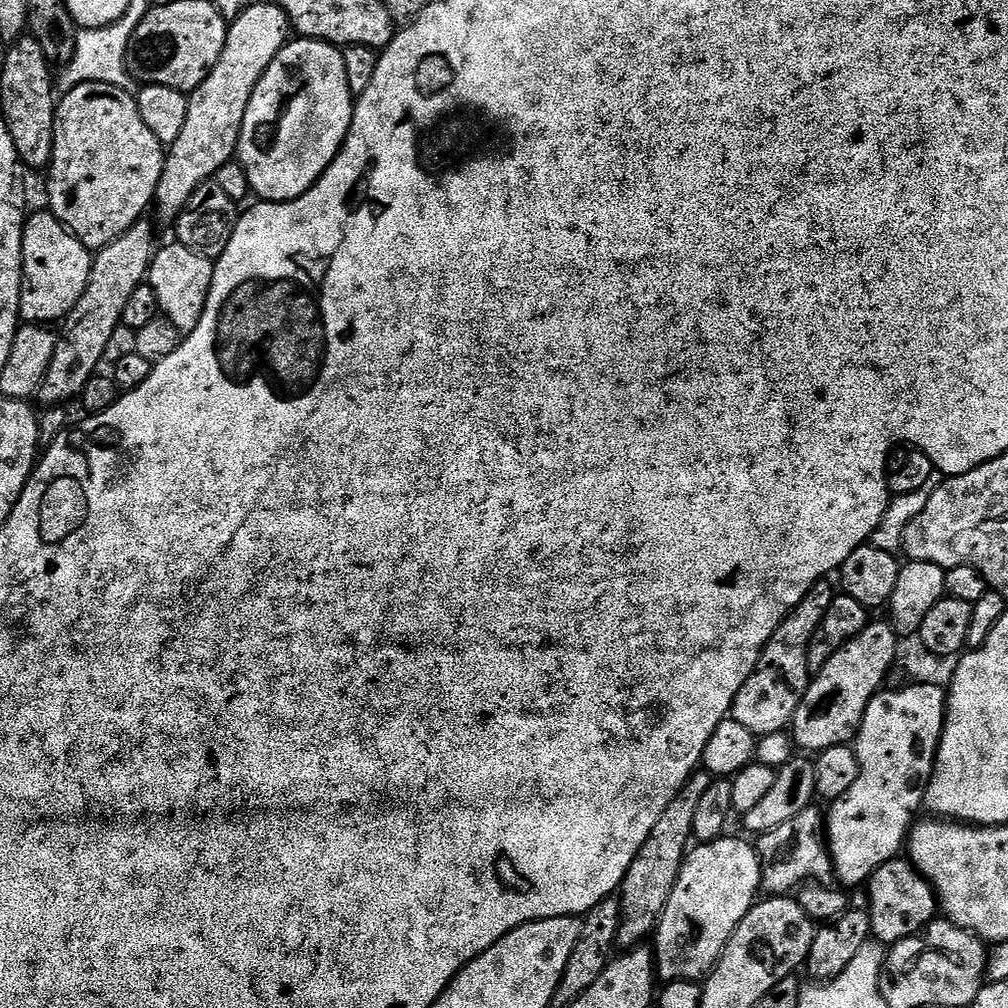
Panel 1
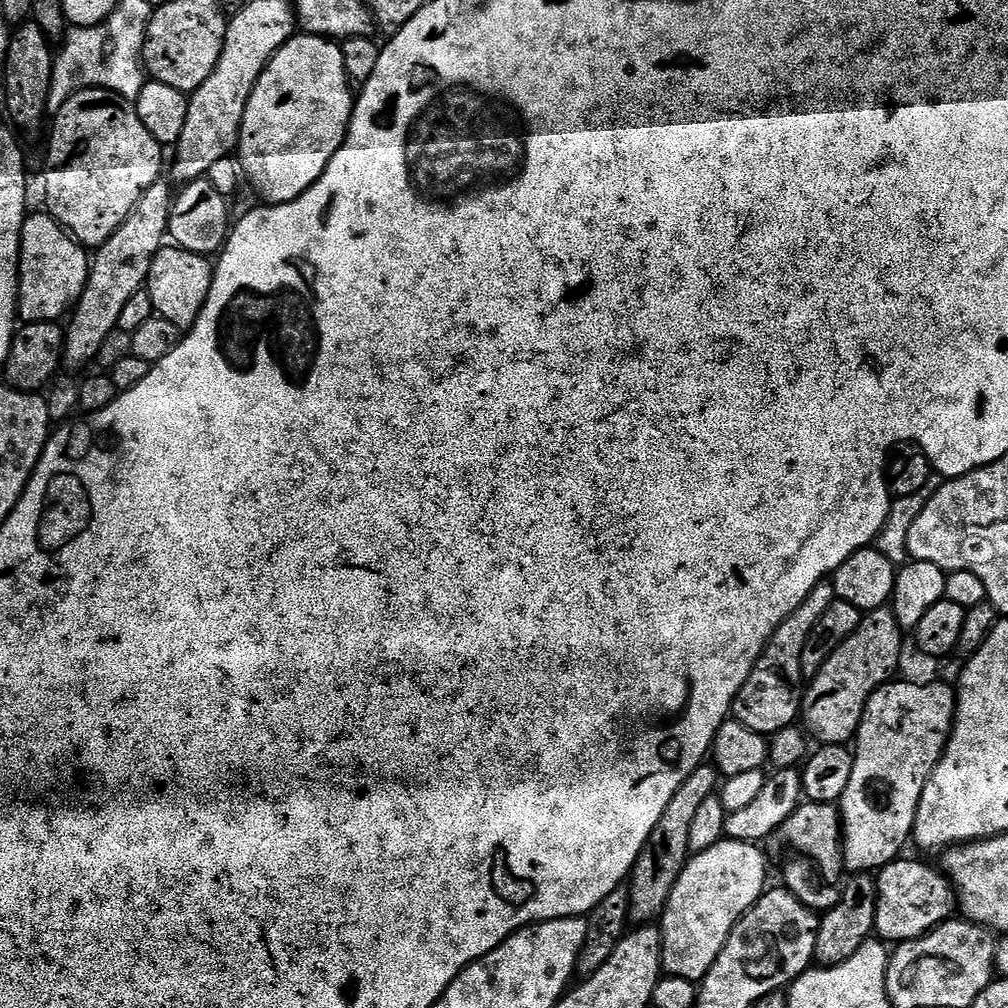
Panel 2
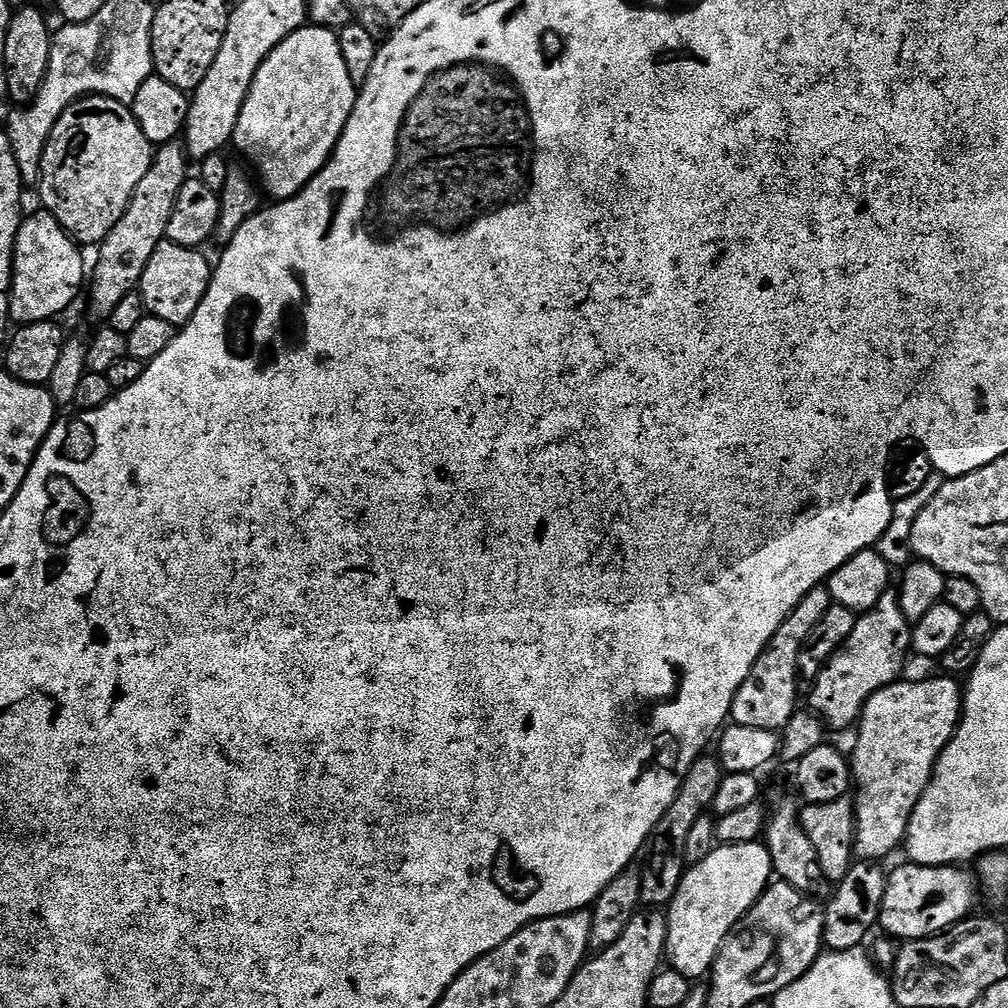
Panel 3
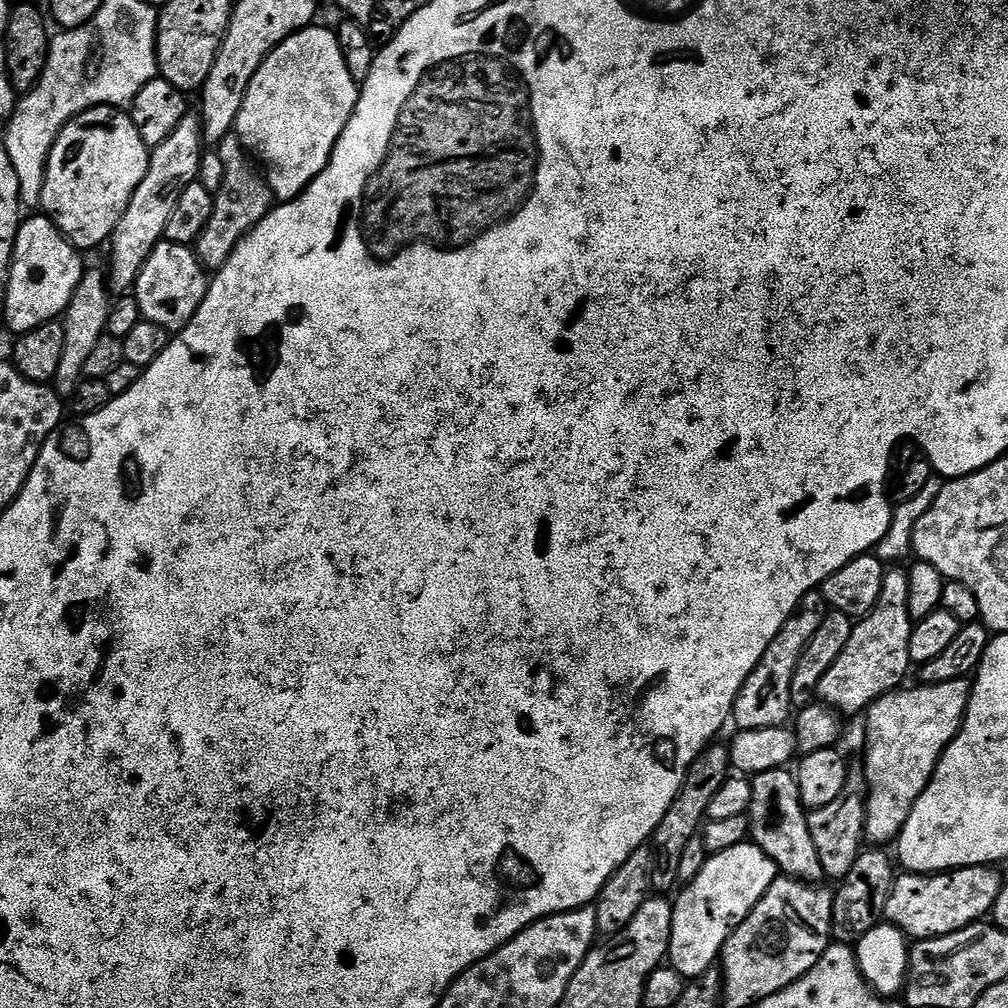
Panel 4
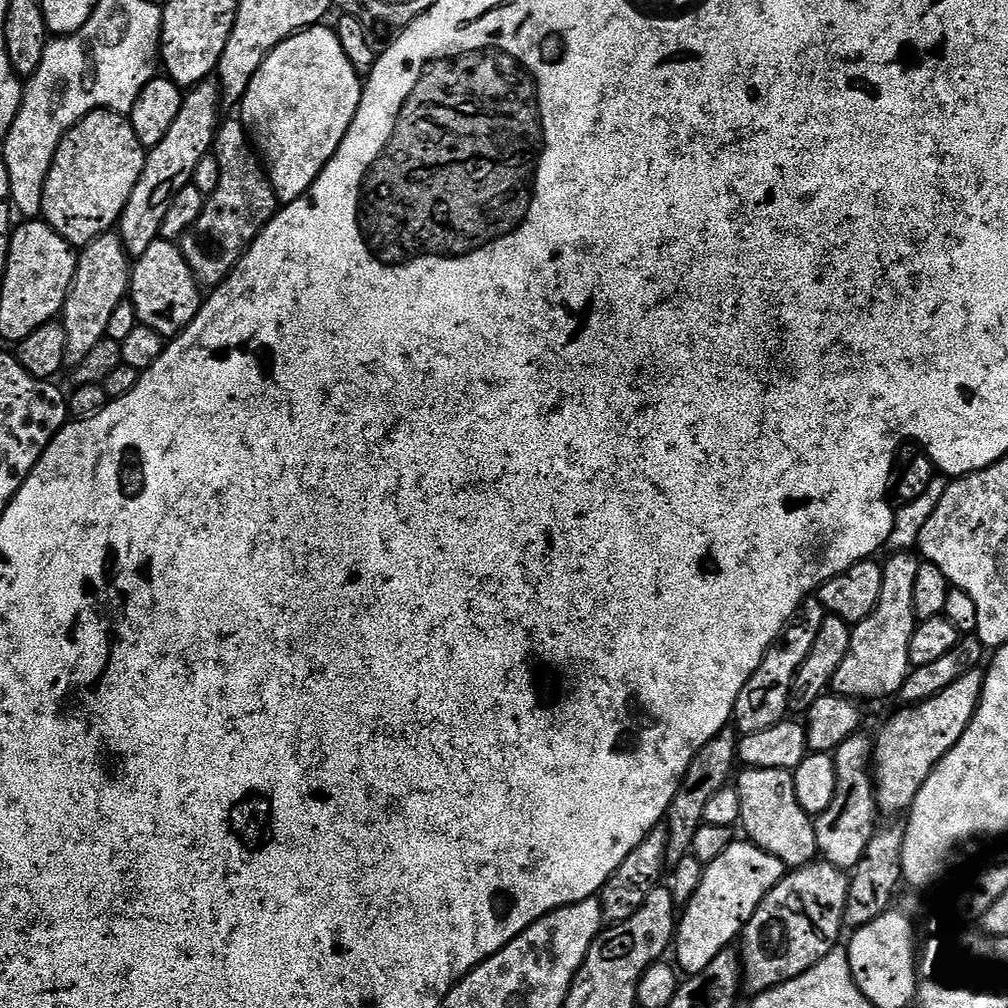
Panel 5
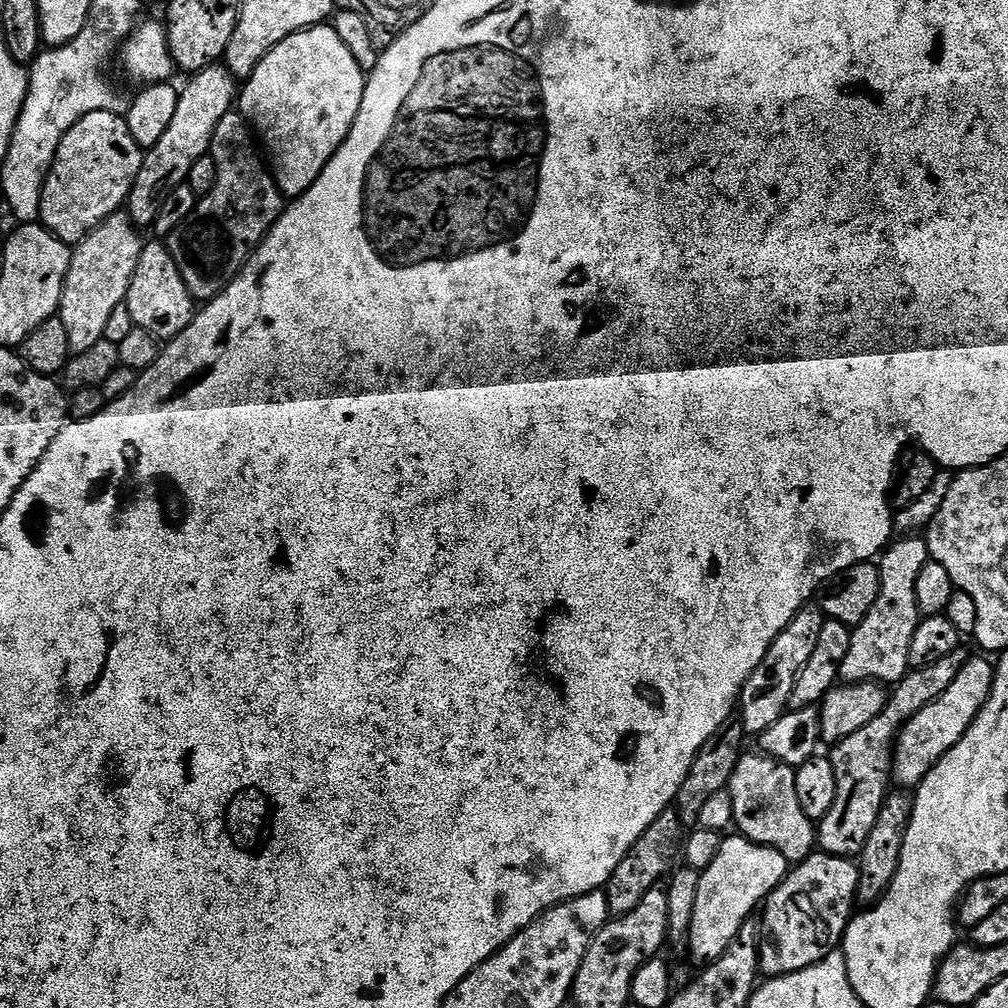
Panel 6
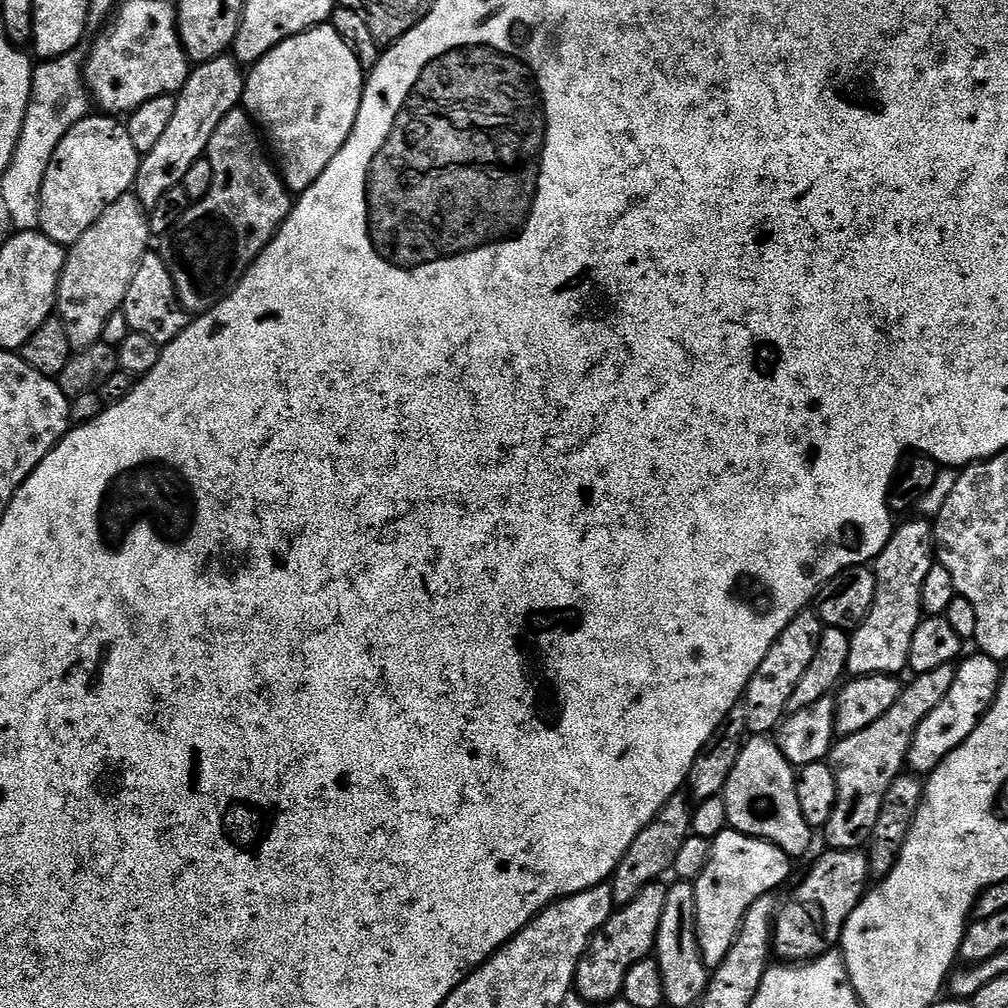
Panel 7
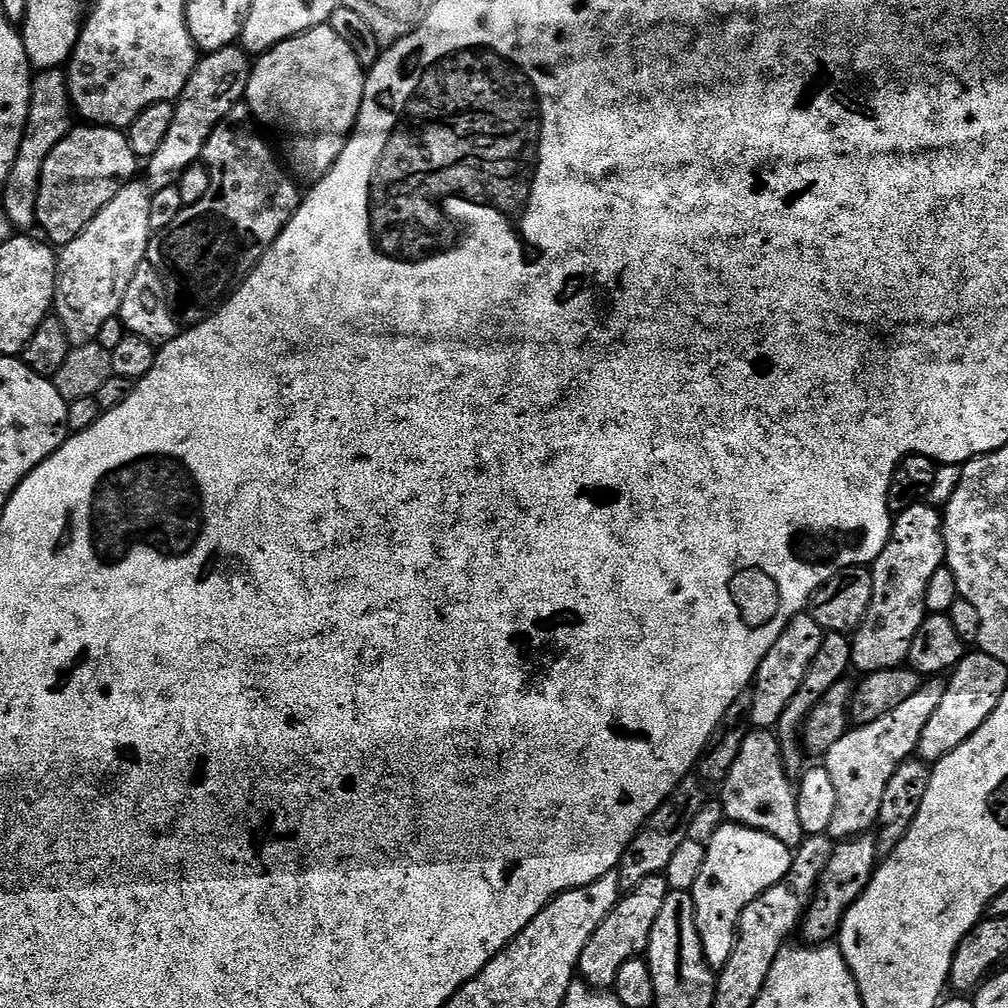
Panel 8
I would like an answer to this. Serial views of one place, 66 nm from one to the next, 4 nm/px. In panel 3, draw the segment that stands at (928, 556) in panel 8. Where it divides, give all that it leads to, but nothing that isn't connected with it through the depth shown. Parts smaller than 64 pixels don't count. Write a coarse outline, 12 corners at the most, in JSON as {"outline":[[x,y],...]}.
{"outline":[[899,591],[857,619],[810,685],[829,729],[901,679],[912,629]]}

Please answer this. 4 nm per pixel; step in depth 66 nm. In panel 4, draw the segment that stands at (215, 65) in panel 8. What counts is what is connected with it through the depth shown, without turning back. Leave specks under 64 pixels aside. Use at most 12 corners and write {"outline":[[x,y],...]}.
{"outline":[[192,110],[151,149],[112,232],[106,284],[135,289],[206,141]]}

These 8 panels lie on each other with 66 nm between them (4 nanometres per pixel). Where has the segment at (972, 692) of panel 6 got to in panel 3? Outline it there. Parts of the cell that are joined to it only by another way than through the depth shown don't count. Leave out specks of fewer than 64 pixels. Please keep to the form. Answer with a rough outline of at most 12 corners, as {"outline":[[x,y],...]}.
{"outline":[[959,679],[880,688],[850,752],[855,855],[905,843],[952,741]]}

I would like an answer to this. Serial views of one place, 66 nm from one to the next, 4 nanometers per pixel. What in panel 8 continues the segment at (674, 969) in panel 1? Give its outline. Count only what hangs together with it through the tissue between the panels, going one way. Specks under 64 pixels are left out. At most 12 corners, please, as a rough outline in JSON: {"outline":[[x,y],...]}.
{"outline":[[725,822],[691,893],[704,961],[730,962],[742,910],[793,849]]}

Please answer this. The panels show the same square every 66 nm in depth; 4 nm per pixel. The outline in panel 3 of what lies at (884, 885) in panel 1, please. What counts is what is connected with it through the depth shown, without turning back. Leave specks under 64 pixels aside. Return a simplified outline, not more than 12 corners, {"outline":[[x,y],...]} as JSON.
{"outline":[[960,866],[888,872],[879,927],[900,942],[973,915],[978,884]]}

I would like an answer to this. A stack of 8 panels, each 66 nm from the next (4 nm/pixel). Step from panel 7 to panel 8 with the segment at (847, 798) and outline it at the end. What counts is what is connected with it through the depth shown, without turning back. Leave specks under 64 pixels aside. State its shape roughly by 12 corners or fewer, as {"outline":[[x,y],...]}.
{"outline":[[945,681],[849,727],[822,767],[833,841],[875,829],[886,786],[913,759]]}

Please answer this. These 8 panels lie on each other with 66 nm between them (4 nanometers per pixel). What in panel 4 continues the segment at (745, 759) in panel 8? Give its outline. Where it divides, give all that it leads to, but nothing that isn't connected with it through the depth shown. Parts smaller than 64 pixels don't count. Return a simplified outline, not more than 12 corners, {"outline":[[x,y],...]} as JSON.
{"outline":[[791,771],[751,777],[751,843],[785,877],[825,879]]}

